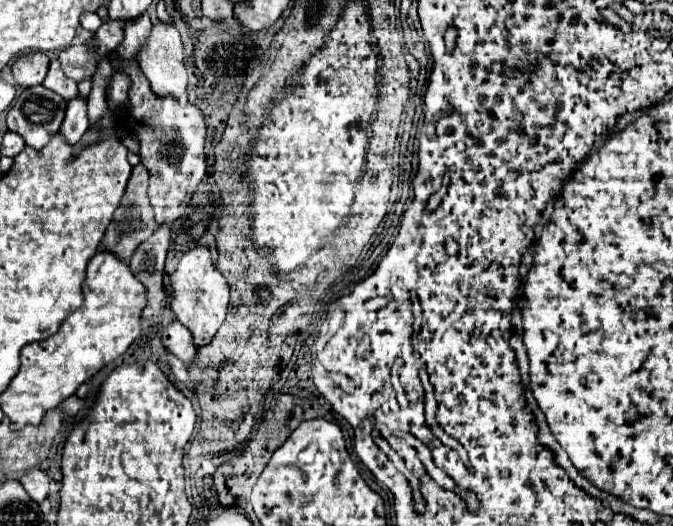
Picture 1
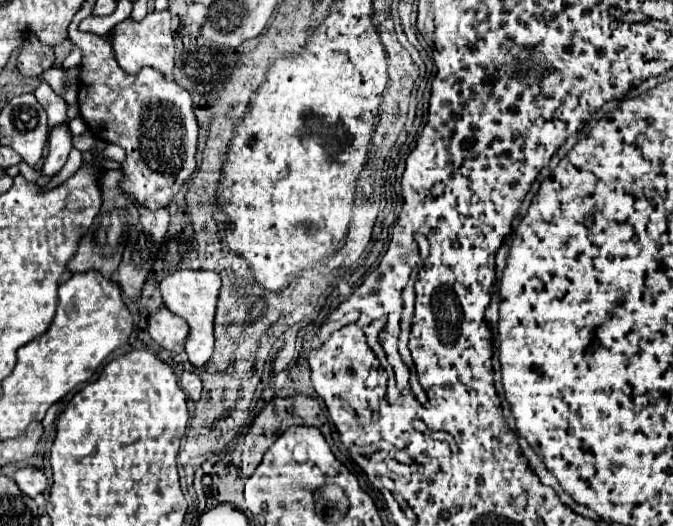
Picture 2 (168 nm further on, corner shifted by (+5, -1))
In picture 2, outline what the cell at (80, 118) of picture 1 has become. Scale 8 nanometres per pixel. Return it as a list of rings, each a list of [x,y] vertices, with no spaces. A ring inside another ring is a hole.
[[[68,123],[54,125],[50,129],[48,157],[46,157],[44,165],[42,165],[42,173],[44,175],[56,175],[64,167],[70,149],[72,149],[72,131],[70,131]]]

